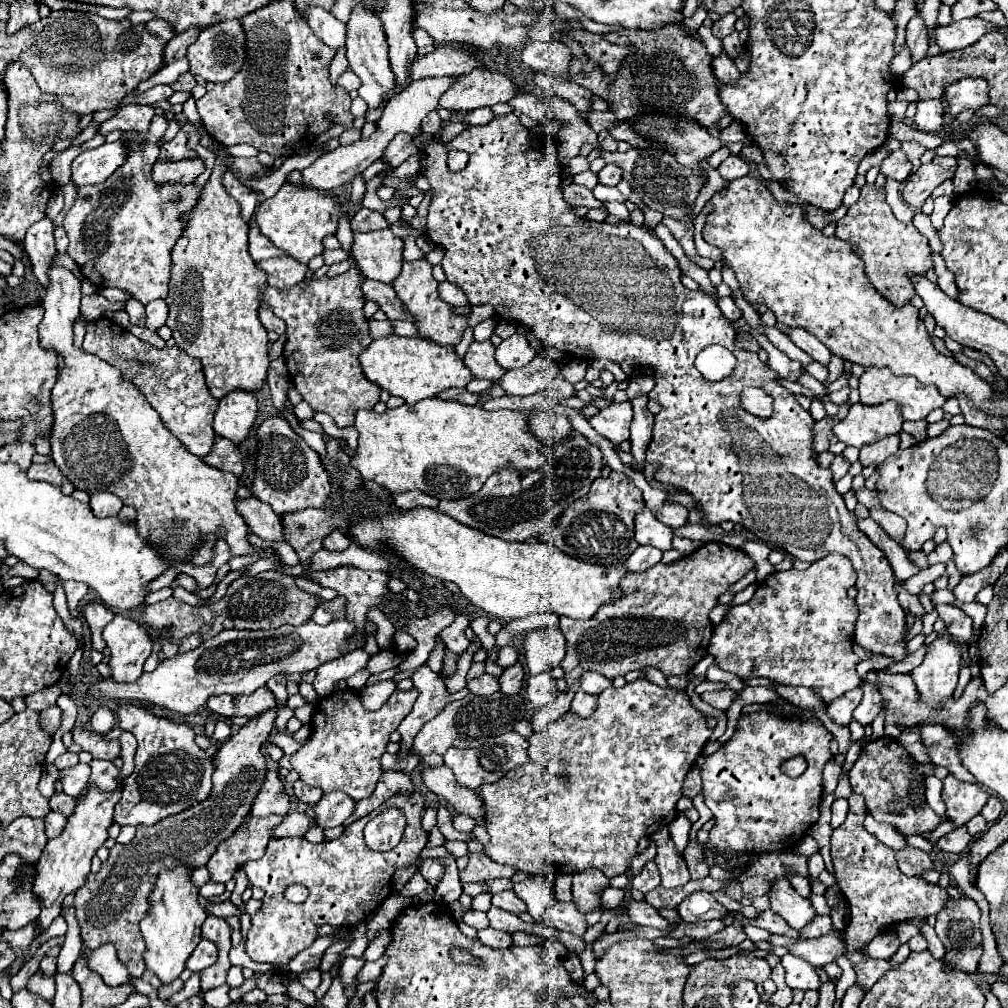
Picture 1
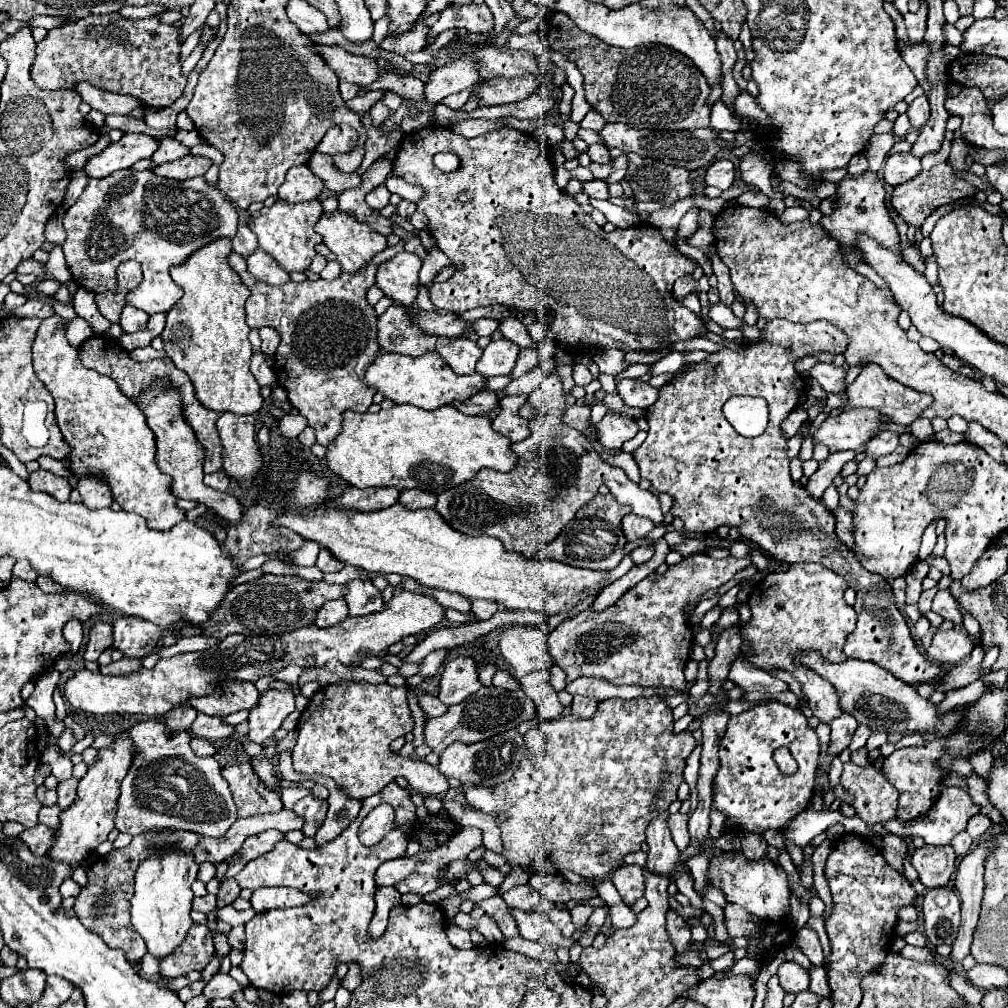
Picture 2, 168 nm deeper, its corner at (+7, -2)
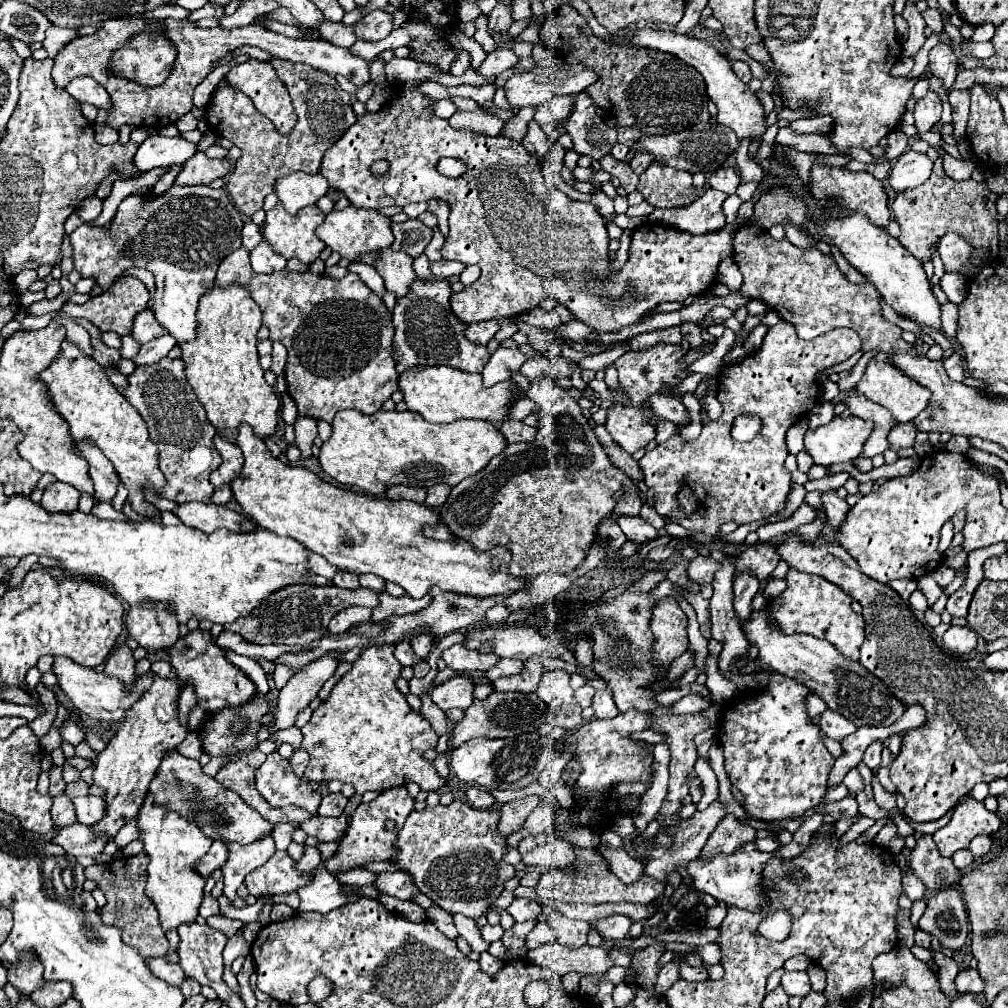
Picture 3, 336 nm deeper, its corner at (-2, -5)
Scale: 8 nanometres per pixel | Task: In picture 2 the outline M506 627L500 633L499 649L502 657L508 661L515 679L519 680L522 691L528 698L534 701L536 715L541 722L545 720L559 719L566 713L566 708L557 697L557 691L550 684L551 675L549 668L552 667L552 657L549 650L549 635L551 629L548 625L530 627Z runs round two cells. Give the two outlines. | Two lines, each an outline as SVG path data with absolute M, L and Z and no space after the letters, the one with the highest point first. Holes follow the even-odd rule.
M548 625L530 627L506 627L500 633L499 649L508 661L515 679L519 680L535 671L552 667L549 650Z
M543 669L524 675L519 679L522 691L534 701L536 715L541 722L559 719L566 713L566 708L557 697L557 691L550 684L549 669Z

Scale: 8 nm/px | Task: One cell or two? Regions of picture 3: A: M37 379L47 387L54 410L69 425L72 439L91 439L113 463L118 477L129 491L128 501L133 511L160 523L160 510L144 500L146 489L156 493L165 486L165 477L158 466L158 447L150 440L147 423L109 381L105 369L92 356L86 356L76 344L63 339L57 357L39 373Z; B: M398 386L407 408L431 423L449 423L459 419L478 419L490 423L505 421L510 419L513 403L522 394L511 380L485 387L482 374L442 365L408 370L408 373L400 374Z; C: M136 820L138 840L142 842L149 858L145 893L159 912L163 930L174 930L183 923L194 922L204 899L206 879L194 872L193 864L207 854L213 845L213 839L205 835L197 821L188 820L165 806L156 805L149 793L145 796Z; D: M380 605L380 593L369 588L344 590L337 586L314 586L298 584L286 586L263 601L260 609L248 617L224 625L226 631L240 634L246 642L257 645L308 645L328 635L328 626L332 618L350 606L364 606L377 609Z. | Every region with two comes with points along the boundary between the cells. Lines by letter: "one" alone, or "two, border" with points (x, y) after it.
A: one
B: one
C: one
D: one

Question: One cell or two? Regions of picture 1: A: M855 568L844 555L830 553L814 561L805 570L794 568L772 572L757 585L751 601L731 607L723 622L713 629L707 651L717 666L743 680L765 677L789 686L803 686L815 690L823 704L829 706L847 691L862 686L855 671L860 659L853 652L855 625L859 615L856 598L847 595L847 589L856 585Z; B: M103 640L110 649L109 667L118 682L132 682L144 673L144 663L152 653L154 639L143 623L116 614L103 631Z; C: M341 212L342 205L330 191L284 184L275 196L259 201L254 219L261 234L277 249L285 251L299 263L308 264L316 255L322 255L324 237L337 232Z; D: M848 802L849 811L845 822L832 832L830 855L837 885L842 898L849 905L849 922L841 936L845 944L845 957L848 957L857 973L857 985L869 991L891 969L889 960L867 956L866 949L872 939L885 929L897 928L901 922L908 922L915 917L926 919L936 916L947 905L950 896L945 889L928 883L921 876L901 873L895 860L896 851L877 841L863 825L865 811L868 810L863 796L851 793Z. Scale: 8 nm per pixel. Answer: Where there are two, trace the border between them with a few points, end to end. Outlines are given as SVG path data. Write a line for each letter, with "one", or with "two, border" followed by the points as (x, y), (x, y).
A: one
B: one
C: one
D: one

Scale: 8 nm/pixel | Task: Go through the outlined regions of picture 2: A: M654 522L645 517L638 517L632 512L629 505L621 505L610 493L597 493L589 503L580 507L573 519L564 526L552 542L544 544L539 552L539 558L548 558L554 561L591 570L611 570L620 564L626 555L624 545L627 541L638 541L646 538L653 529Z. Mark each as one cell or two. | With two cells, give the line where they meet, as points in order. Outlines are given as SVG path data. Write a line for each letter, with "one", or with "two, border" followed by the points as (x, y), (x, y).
A: two, border (631, 512), (628, 512), (621, 519), (621, 531), (627, 540)

